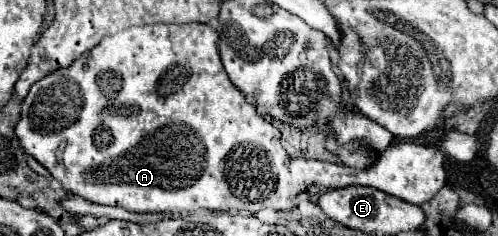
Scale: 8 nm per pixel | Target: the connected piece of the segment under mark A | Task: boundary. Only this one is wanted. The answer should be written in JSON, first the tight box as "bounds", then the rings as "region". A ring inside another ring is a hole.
{"bounds":[16,23,482,215],"region":[[[204,23],[144,25],[104,37],[70,67],[58,69],[32,85],[22,101],[22,119],[16,125],[16,131],[18,139],[22,139],[22,149],[40,161],[52,177],[74,195],[100,205],[118,205],[136,213],[156,211],[176,215],[194,213],[196,209],[254,213],[270,207],[288,211],[316,193],[348,185],[368,185],[408,203],[422,205],[444,187],[446,157],[472,161],[482,149],[476,135],[452,129],[440,145],[394,141],[368,169],[354,169],[328,161],[290,159],[280,143],[280,131],[264,121],[256,107],[232,85],[220,61],[218,35]]]}

